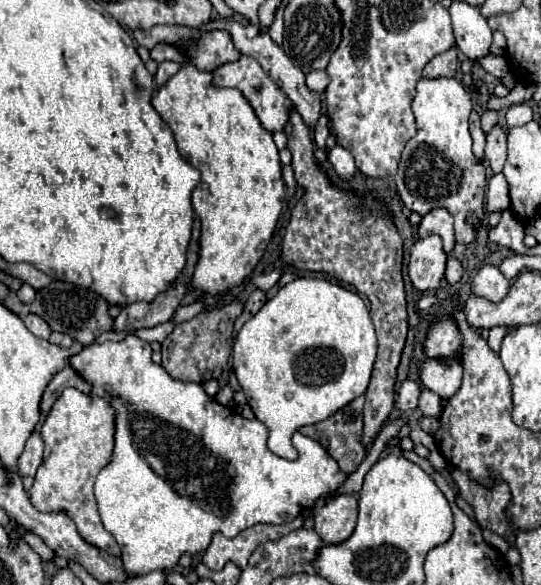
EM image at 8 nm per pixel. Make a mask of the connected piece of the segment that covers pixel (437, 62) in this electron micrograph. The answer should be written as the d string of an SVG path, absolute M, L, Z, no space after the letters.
M456 47L436 55L426 67L424 77L454 77L458 69L458 51Z

